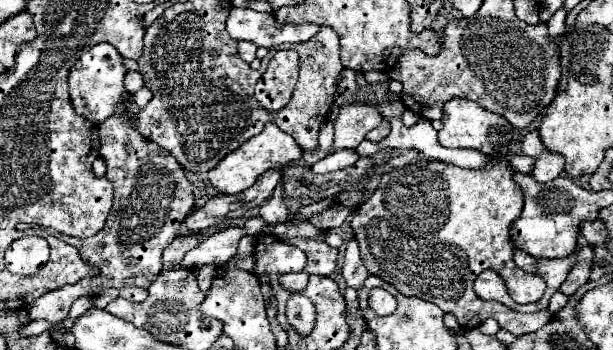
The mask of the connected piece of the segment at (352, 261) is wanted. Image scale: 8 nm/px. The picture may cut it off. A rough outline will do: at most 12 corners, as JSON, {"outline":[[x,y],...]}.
{"outline":[[356,239],[346,241],[342,275],[360,287],[369,275]]}

